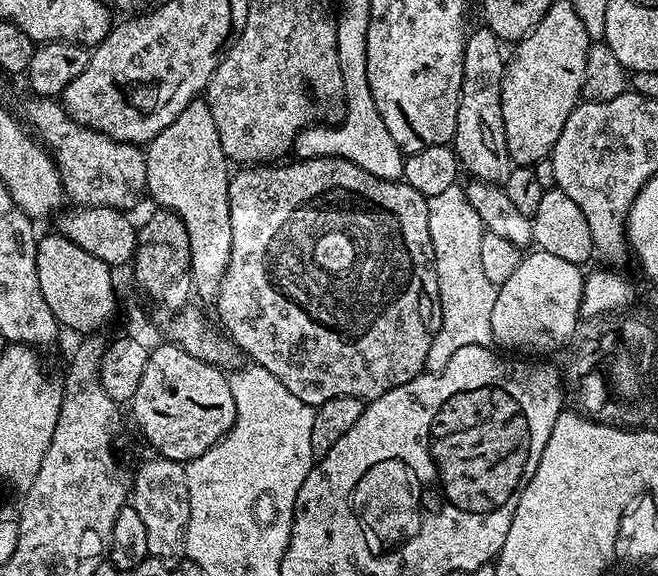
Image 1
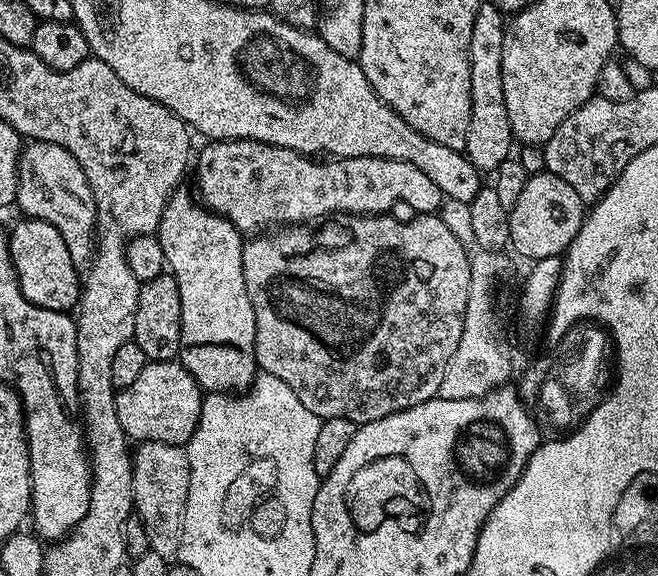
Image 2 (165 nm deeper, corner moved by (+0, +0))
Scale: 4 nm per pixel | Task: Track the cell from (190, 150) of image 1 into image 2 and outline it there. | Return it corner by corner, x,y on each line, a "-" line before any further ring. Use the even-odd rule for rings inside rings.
177,190
168,200
162,214
162,222
154,235
160,241
165,265
178,282
178,294
182,302
180,315
181,364
199,382
205,393
222,392
236,394
251,388
258,375
256,367
256,319
250,294
246,290
246,278
242,270
242,254
245,241
242,234
225,217
205,208
185,190

